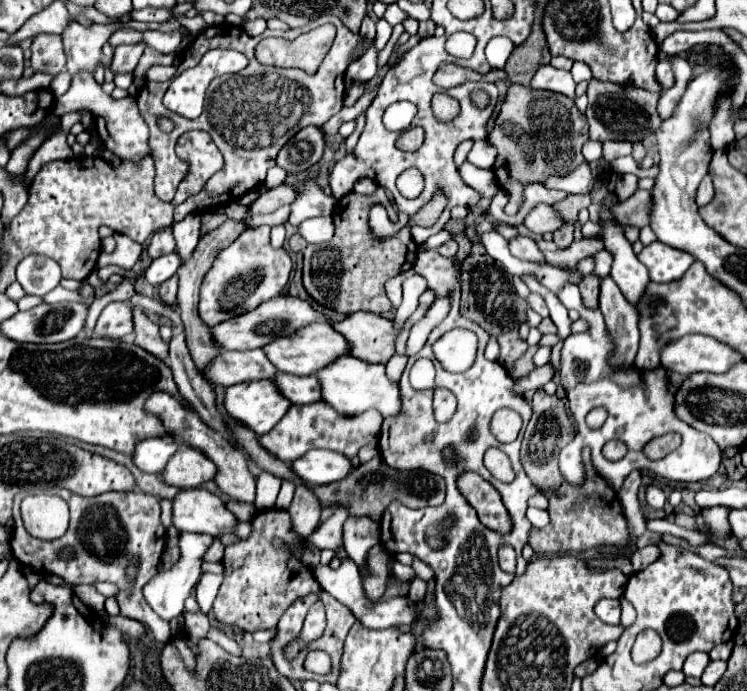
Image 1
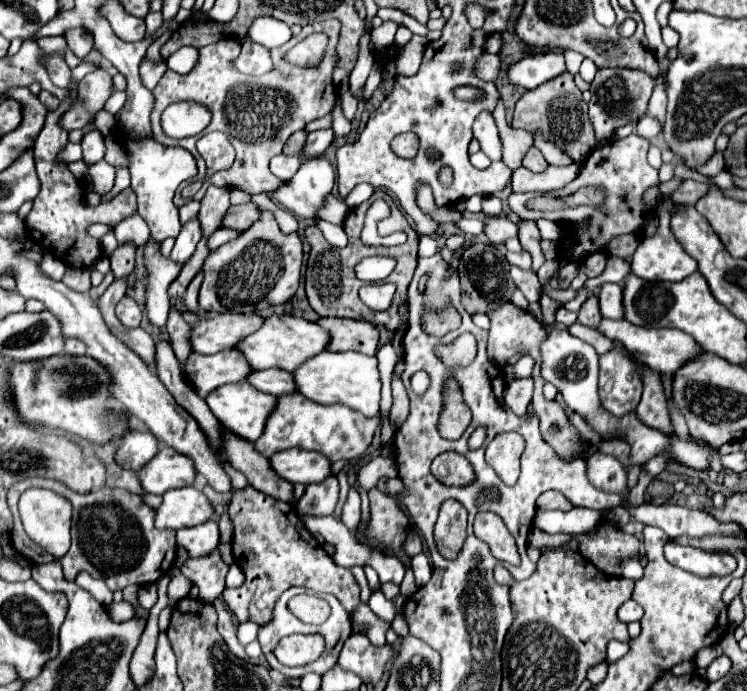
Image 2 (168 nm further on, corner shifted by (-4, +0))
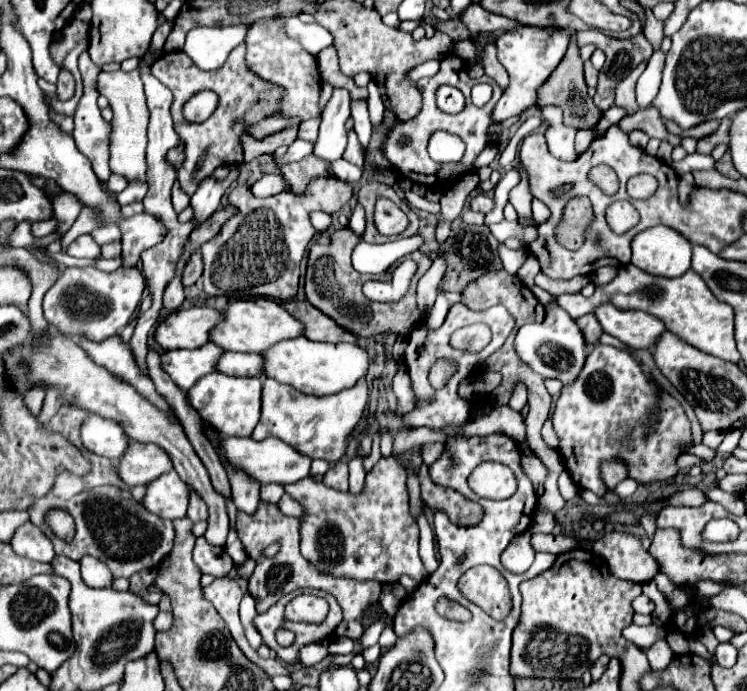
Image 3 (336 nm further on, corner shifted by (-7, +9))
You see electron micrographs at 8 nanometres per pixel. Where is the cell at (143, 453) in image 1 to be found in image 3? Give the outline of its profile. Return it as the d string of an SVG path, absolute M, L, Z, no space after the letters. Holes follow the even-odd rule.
M92 415L84 421L82 441L86 449L108 459L120 459L130 445L128 435L114 419L102 419L98 415Z

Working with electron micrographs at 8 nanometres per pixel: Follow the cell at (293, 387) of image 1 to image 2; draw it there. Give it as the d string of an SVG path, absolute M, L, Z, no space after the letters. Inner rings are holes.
M269 368L269 370L253 370L251 376L247 376L247 382L255 386L261 392L281 396L281 394L293 394L295 384L293 384L293 374L279 370L279 368Z

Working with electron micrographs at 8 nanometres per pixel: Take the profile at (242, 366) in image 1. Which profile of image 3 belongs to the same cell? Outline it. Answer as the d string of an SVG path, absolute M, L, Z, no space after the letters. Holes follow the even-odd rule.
M214 343L198 349L172 349L162 355L162 367L180 389L188 391L200 377L216 371L222 353L224 349Z

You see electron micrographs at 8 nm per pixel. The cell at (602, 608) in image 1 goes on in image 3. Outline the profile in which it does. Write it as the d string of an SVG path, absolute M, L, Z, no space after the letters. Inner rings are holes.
M644 593L632 601L632 607L636 613L642 613L642 615L650 615L654 611L654 603Z

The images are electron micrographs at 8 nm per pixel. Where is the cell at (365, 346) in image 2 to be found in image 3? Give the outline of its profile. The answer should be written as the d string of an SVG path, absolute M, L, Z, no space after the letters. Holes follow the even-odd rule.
M292 299L292 301L282 303L282 305L288 313L296 315L296 319L300 319L306 325L304 337L308 337L312 341L326 341L326 343L340 343L340 341L356 343L358 341L358 335L354 335L352 331L346 331L344 327L336 325L334 319L330 319L326 313L318 311L308 301Z

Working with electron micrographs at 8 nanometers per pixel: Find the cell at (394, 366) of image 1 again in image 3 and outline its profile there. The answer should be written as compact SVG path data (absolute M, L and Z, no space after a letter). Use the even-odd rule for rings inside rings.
M274 379L264 381L262 389L262 417L256 425L252 439L260 441L270 437L278 437L292 447L300 449L300 453L310 455L312 459L326 459L332 465L338 463L346 453L346 437L358 425L368 405L368 387L366 383L356 383L356 387L344 389L336 395L314 397L296 391L294 387L286 387Z

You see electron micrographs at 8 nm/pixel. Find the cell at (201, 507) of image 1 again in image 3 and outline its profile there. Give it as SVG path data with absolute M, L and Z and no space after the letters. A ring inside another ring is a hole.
M176 471L160 475L152 483L148 483L148 491L142 501L142 505L148 511L168 521L182 519L186 515L188 503L190 503L190 491L184 485L184 481L180 481Z

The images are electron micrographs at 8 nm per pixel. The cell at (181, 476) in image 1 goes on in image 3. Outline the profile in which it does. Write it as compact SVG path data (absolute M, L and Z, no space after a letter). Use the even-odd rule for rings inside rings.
M134 441L132 447L128 447L128 455L118 463L118 475L130 487L152 483L152 479L158 479L172 469L174 465L168 453L154 443Z

